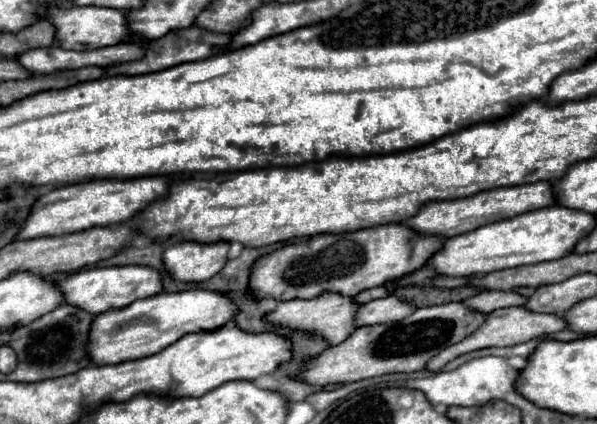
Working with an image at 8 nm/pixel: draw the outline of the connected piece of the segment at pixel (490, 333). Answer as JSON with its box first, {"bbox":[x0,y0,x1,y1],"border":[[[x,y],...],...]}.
{"bbox":[427,306,567,372],"border":[[[513,306],[513,308],[501,308],[501,310],[493,310],[489,316],[487,316],[487,322],[471,336],[467,336],[465,340],[441,350],[429,364],[427,364],[427,370],[431,372],[439,372],[447,362],[451,362],[453,358],[457,356],[463,356],[467,352],[473,352],[473,350],[481,350],[481,348],[489,348],[489,346],[515,346],[515,344],[521,344],[521,342],[529,342],[531,338],[537,338],[537,336],[545,336],[545,334],[553,334],[553,332],[559,332],[559,330],[565,330],[567,328],[567,322],[563,316],[559,314],[539,314],[539,312],[529,312],[525,306]]]}

